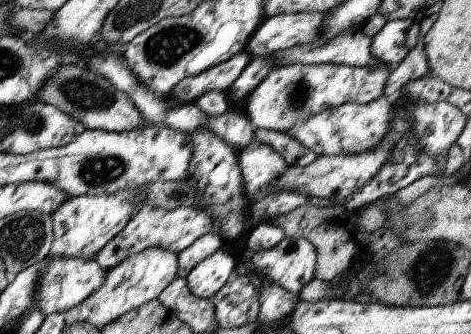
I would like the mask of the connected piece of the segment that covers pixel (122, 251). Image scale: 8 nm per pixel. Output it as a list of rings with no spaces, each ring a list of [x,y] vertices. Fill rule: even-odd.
[[[144,205],[129,223],[118,233],[104,249],[96,255],[96,262],[104,269],[110,270],[133,254],[141,253],[147,248],[164,248],[178,254],[195,243],[201,236],[214,231],[212,217],[203,210],[190,207],[178,207],[165,211],[152,205]]]

